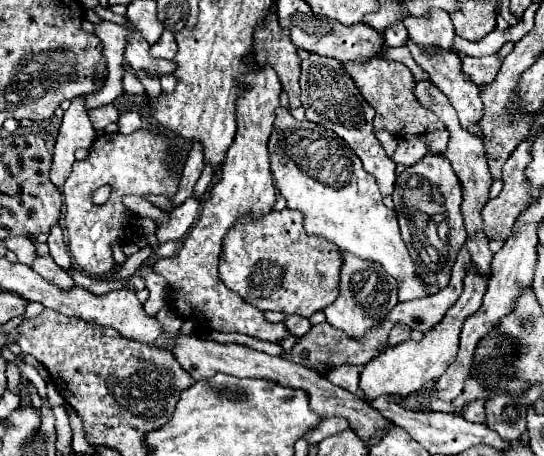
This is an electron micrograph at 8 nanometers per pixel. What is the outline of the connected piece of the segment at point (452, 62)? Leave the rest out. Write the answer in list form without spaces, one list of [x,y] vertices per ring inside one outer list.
[[[412,40],[406,42],[412,58],[416,60],[418,66],[422,66],[430,76],[432,76],[432,82],[436,86],[440,86],[440,90],[444,90],[444,94],[450,98],[450,104],[456,108],[458,112],[458,118],[460,118],[460,124],[462,128],[470,126],[474,120],[480,120],[482,118],[482,110],[484,110],[484,104],[480,100],[480,88],[472,82],[468,82],[468,78],[460,72],[460,58],[458,54],[450,52],[450,50],[424,50],[420,46],[416,46]]]

